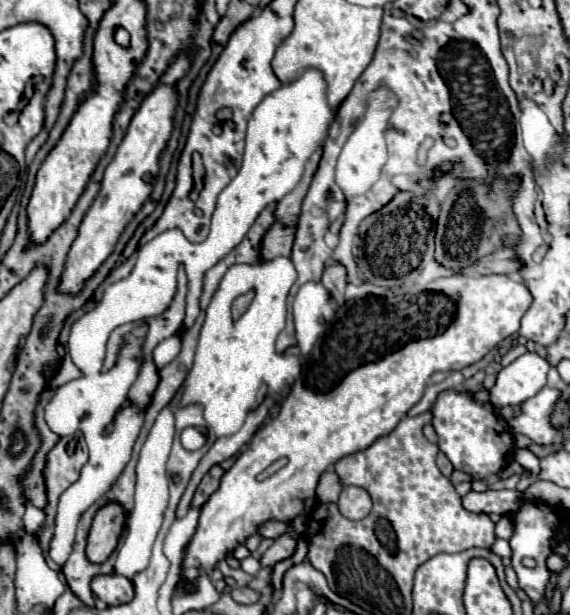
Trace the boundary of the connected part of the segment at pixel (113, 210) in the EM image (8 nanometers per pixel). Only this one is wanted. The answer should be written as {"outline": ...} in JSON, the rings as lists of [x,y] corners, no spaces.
{"outline":[[[178,58],[178,62],[174,62],[174,66],[166,70],[166,78],[162,78],[162,86],[158,86],[158,90],[152,90],[150,98],[146,98],[146,102],[142,102],[142,106],[138,108],[138,114],[134,114],[126,138],[120,142],[114,160],[108,164],[104,172],[102,188],[94,204],[86,212],[78,236],[68,252],[66,268],[58,284],[58,290],[62,294],[78,294],[84,288],[86,280],[90,280],[94,272],[102,266],[102,262],[112,254],[126,224],[148,200],[152,192],[152,184],[156,182],[158,176],[160,152],[164,150],[172,132],[172,116],[176,108],[176,80],[180,80],[186,74],[186,66],[190,66],[190,62],[186,62],[186,58]]]}

